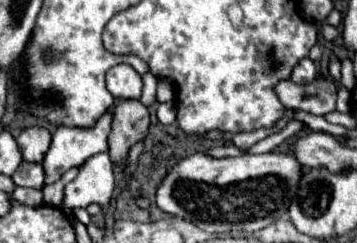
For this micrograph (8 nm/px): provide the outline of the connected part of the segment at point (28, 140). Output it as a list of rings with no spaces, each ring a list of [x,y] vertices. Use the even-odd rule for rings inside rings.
[[[39,126],[25,128],[17,136],[17,144],[21,148],[23,160],[27,160],[27,162],[41,162],[43,156],[47,154],[49,146],[51,146],[51,134],[49,134],[49,130],[39,128]]]

